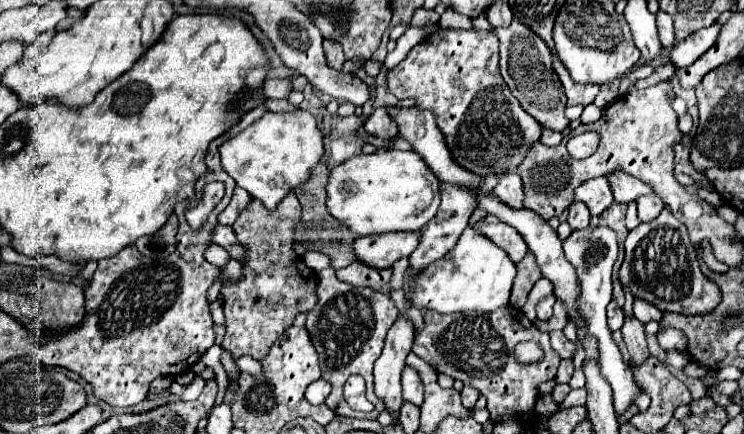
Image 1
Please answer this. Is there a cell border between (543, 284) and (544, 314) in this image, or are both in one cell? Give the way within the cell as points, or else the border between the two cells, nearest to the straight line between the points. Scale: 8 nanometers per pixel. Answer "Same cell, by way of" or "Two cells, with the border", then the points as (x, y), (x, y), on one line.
Two cells, with the border (537, 319), (537, 312), (535, 311), (536, 306), (542, 300), (544, 300), (544, 298), (552, 297), (554, 295)

